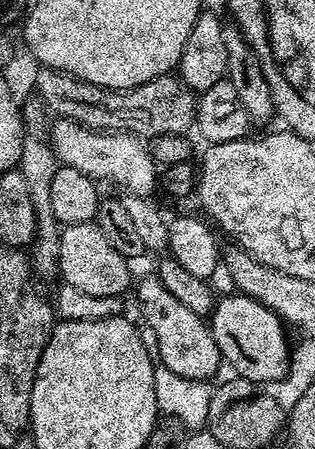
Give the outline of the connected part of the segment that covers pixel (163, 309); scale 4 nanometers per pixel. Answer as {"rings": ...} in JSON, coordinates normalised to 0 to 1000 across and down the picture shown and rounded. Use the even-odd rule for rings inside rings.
{"rings":[[[495,612],[457,617],[429,628],[432,679],[444,686],[454,722],[489,737],[502,759],[505,811],[575,837],[578,844],[657,851],[667,840],[705,822],[705,797],[692,782],[692,764],[679,764],[679,746],[663,717],[644,704],[603,693],[571,675],[552,657],[530,648]]]}

